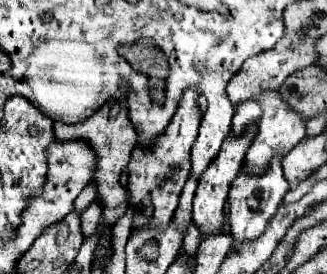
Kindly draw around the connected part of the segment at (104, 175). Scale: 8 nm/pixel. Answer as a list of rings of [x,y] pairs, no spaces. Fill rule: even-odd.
[[[109,100],[109,104],[105,104],[101,110],[97,110],[91,118],[79,122],[79,124],[63,124],[63,122],[55,122],[53,126],[55,138],[61,142],[69,142],[69,140],[83,140],[91,146],[91,150],[95,150],[97,156],[97,166],[95,166],[95,174],[93,174],[93,182],[99,190],[99,198],[97,202],[103,206],[101,212],[101,224],[103,226],[113,226],[125,212],[127,212],[127,192],[125,188],[119,184],[119,176],[121,172],[127,168],[127,162],[131,160],[131,152],[137,146],[137,132],[133,130],[129,116],[127,116],[127,106],[119,104],[117,100]]]

